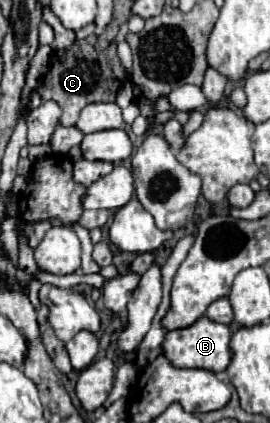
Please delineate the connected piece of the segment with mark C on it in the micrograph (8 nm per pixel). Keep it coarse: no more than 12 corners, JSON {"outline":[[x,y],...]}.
{"outline":[[96,38],[54,54],[38,94],[62,126],[84,106],[114,102],[126,70]]}

